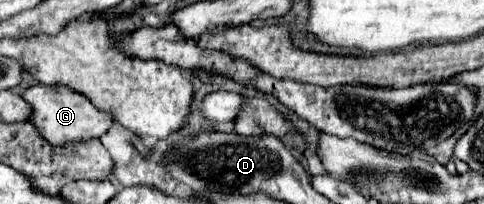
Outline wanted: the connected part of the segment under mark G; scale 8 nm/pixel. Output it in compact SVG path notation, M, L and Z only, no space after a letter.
M37 84L37 86L31 86L23 92L23 100L31 104L29 122L37 128L37 132L49 144L63 144L63 142L79 142L79 140L99 138L115 124L111 114L97 110L85 96L79 96L77 92L71 92L71 88L65 88L65 86Z

